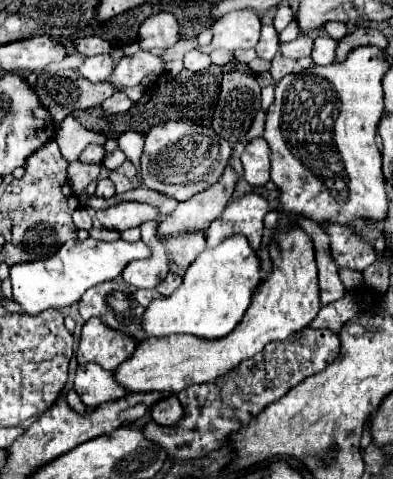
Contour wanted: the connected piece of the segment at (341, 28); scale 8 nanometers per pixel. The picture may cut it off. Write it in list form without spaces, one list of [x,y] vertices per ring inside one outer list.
[[[333,21],[333,23],[327,23],[325,25],[325,29],[327,29],[327,35],[329,37],[333,37],[333,39],[341,39],[341,37],[345,37],[347,35],[347,25],[345,23],[339,23],[339,21]]]

